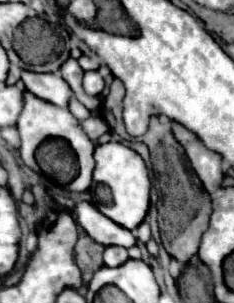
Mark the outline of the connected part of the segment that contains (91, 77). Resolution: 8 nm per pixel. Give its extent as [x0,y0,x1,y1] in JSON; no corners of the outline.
[83,71,105,95]

